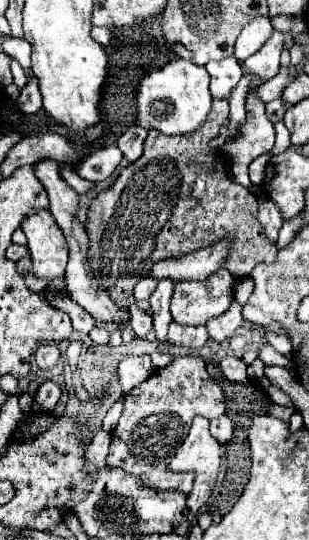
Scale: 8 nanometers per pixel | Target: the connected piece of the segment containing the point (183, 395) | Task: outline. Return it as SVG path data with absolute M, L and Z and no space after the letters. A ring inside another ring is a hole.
M177 356L173 362L153 372L145 382L135 386L125 396L125 408L117 428L111 434L111 450L107 456L109 466L123 468L141 478L145 486L157 490L179 490L183 494L193 486L193 476L173 474L167 464L185 440L195 416L207 420L225 414L225 398L221 386L209 376L201 356Z

